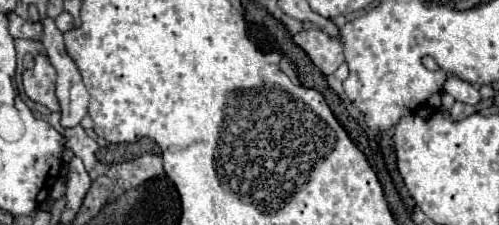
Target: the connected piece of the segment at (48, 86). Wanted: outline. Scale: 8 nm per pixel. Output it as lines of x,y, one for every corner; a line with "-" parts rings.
36,55
34,67
26,69
22,75
22,83
28,99
32,99
34,103
42,103
50,111
60,109
54,95
54,81
56,81
56,71
46,55

